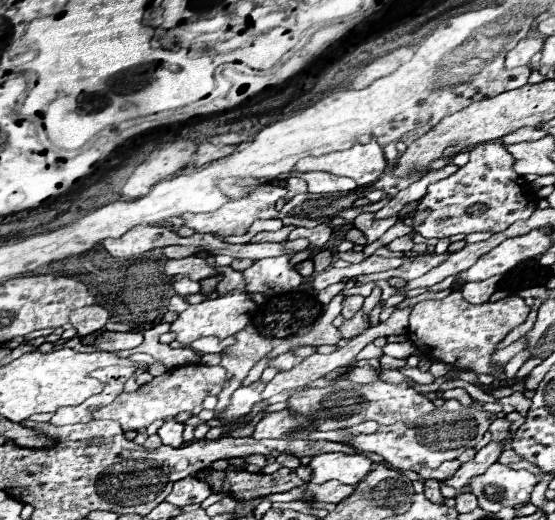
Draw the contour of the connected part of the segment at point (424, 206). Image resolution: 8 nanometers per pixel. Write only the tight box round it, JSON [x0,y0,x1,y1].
[414,141,538,237]

